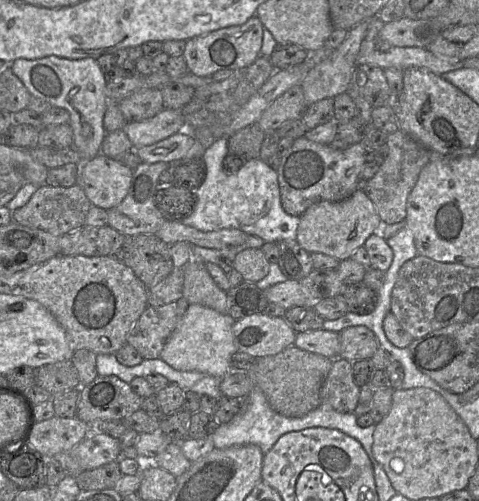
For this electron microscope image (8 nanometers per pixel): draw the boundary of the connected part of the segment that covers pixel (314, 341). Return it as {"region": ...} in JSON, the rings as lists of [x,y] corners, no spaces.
{"region":[[[323,329],[297,333],[294,345],[331,359],[340,353],[339,333]]]}

